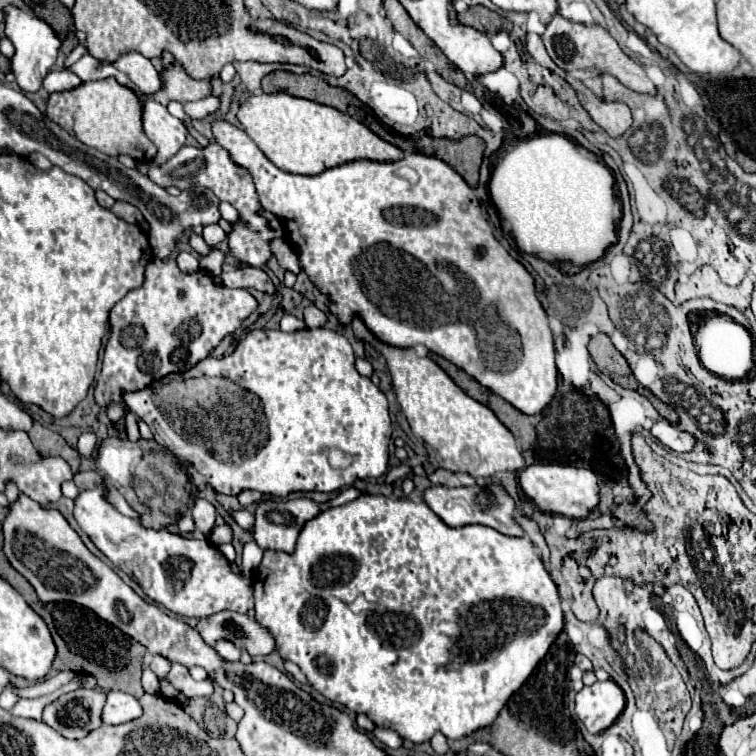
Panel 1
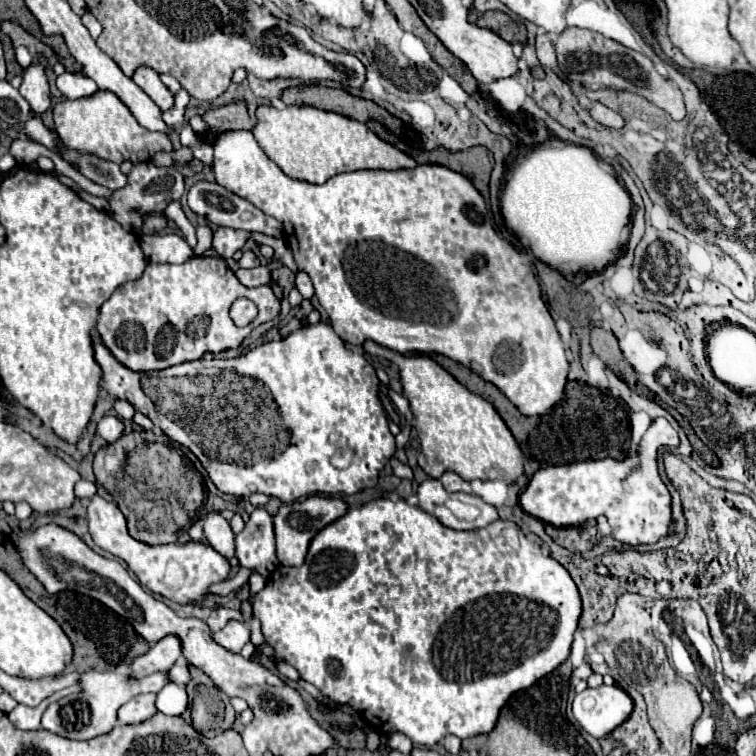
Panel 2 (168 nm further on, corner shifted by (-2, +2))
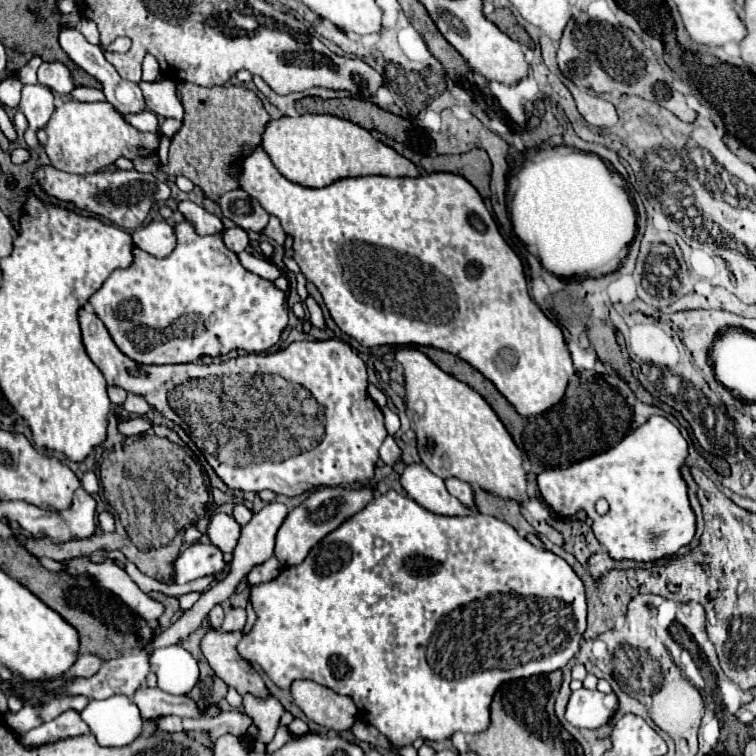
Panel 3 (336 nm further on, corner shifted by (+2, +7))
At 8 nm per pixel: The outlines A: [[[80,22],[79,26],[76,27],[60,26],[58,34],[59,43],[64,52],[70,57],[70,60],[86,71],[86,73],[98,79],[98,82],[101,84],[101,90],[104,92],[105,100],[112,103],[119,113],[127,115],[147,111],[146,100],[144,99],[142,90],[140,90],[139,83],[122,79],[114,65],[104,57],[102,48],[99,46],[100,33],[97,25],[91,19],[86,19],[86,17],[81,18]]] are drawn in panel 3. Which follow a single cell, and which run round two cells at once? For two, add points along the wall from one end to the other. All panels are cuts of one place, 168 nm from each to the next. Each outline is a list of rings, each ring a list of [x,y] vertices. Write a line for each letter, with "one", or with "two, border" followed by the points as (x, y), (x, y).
A: two, border (79, 26), (77, 28), (83, 36), (99, 46)

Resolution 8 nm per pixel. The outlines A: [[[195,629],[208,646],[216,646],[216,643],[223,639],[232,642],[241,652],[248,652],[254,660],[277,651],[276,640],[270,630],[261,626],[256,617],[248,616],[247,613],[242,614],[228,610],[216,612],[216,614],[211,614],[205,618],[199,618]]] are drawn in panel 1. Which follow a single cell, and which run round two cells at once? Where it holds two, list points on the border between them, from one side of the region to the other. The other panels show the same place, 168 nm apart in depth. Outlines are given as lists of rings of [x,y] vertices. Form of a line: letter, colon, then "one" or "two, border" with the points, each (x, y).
A: one

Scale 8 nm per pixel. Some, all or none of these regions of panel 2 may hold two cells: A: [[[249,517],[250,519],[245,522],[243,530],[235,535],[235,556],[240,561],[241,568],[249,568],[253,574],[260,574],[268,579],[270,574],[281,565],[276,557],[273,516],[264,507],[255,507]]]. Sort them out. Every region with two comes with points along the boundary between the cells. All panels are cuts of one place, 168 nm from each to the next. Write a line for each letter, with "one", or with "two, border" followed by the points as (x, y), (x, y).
A: one

